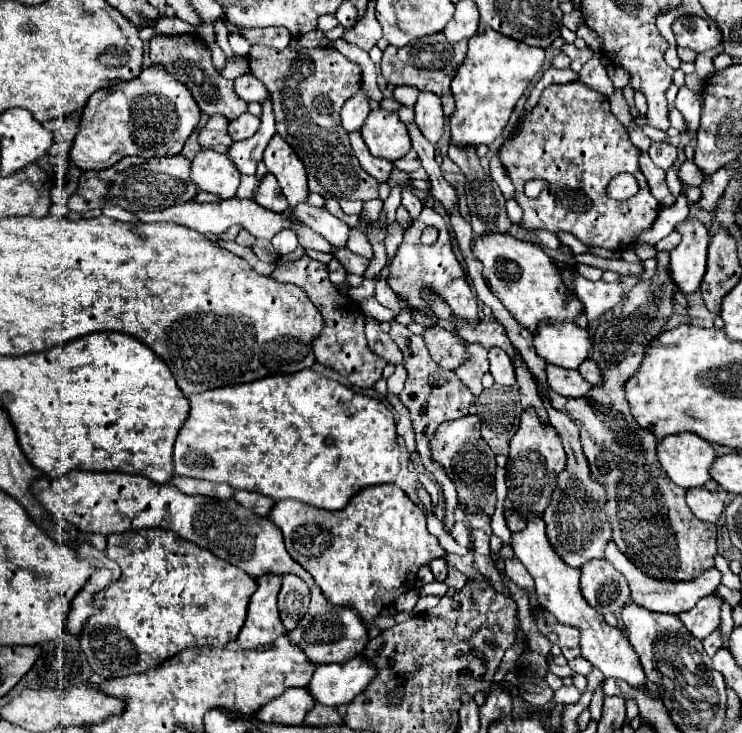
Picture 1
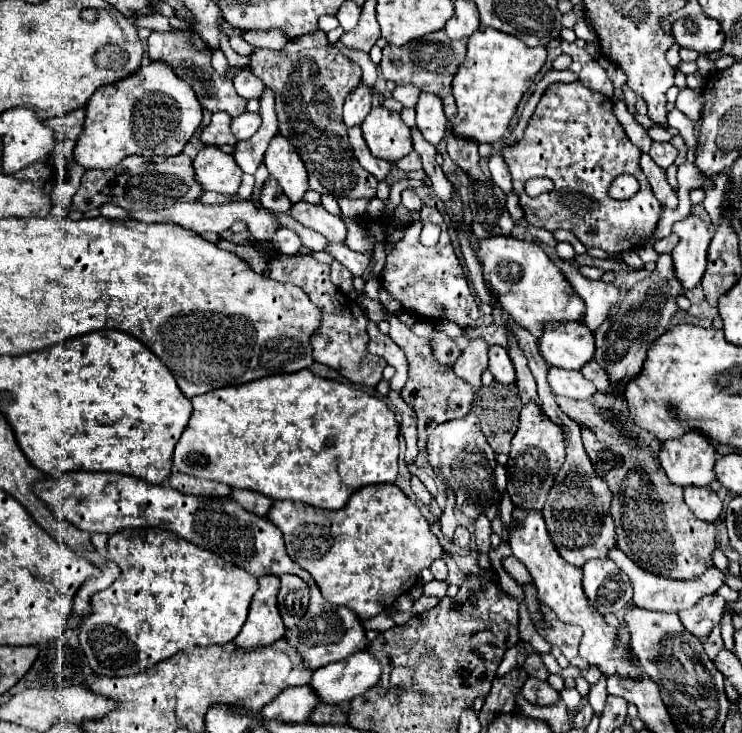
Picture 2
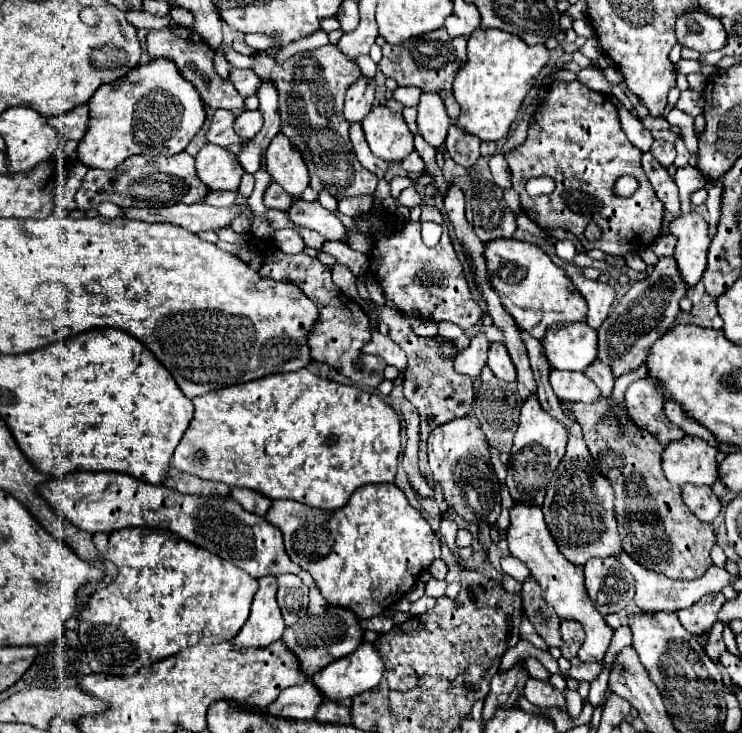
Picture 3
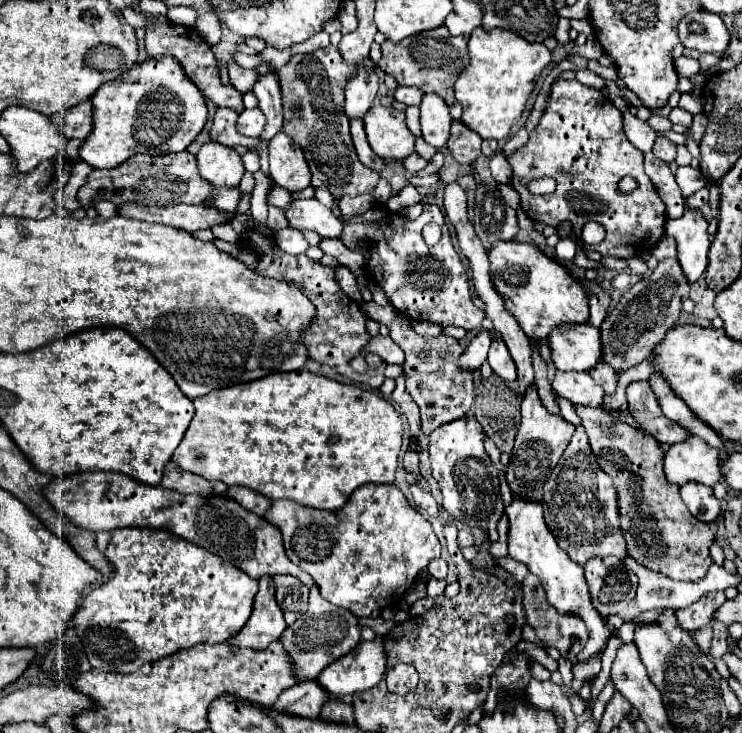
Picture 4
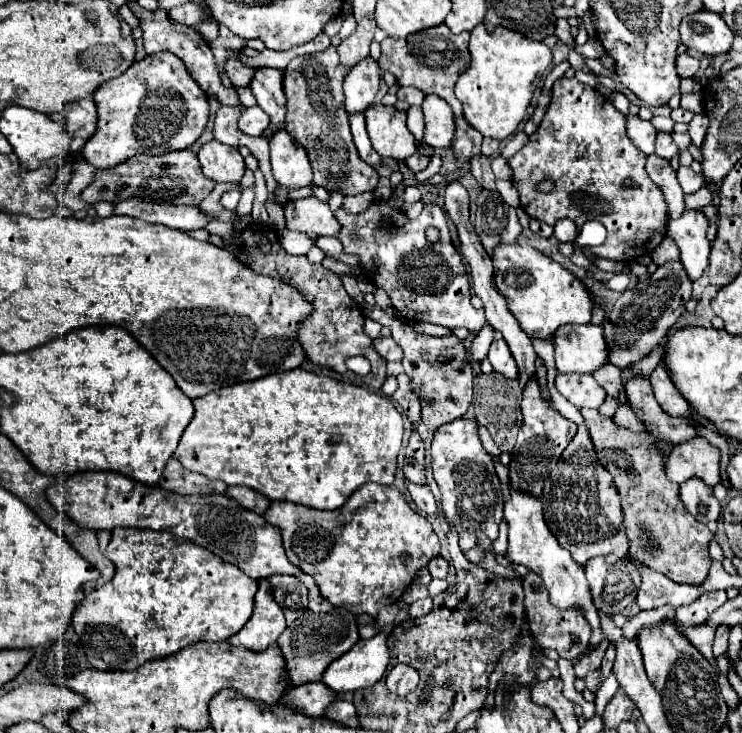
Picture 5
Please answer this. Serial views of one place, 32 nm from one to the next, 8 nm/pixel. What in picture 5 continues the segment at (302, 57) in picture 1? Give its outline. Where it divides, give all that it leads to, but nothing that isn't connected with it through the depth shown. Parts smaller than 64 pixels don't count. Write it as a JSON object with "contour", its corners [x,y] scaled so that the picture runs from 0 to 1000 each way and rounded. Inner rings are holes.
{"contour":[[[442,63],[426,74],[399,76],[380,95],[380,117],[385,126],[383,177],[412,202],[423,235],[423,254],[456,259],[464,267],[480,267],[488,262],[501,262],[509,254],[512,240],[501,226],[485,218],[474,194],[461,123],[461,112],[469,98],[472,93],[461,93],[450,63]]]}

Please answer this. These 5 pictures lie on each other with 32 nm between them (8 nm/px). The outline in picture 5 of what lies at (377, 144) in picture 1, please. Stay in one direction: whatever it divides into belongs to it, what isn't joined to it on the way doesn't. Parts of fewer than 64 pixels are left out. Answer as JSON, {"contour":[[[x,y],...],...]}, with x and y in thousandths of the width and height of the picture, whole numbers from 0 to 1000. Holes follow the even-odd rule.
{"contour":[[[504,142],[491,158],[501,202],[515,216],[531,216],[542,221],[561,207],[561,191],[547,172],[547,153],[539,153],[531,145]]]}

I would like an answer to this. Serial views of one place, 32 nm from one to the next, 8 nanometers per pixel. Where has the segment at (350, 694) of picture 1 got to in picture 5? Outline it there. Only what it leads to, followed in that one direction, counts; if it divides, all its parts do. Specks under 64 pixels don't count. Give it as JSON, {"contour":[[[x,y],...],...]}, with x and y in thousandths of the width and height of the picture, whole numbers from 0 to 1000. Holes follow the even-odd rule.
{"contour":[[[507,865],[501,873],[485,873],[472,889],[450,900],[431,928],[453,947],[480,944],[515,928],[523,906],[526,887],[520,884],[520,868]]]}

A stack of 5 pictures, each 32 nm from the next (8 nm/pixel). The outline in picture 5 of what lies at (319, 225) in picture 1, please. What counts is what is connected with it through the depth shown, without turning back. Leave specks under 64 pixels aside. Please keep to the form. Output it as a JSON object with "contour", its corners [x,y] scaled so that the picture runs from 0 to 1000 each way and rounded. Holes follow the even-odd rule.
{"contour":[[[426,267],[391,273],[383,281],[385,311],[402,317],[423,317],[429,322],[453,322],[458,317],[458,306],[450,297],[442,278],[431,276]]]}

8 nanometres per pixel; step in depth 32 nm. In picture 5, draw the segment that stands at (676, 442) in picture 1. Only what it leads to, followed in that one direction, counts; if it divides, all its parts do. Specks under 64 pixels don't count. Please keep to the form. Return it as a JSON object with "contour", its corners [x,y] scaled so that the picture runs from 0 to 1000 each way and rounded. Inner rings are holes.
{"contour":[[[935,598],[906,608],[898,625],[898,649],[903,658],[919,660],[927,652],[946,652],[954,663],[965,663],[970,652],[970,614],[949,598]]]}

